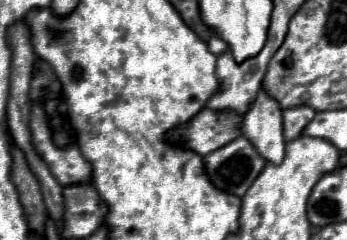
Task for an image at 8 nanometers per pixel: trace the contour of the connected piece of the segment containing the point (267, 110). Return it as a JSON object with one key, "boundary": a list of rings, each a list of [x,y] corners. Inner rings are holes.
{"boundary":[[[260,89],[250,103],[244,115],[242,135],[252,141],[266,161],[282,163],[286,145],[282,137],[282,107],[266,89]]]}

